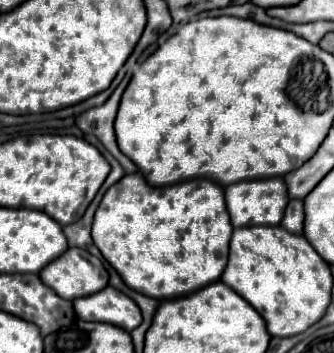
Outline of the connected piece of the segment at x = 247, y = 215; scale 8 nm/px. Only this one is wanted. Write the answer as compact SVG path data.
M283 178L247 180L225 188L225 200L235 228L249 224L279 224L289 202Z

